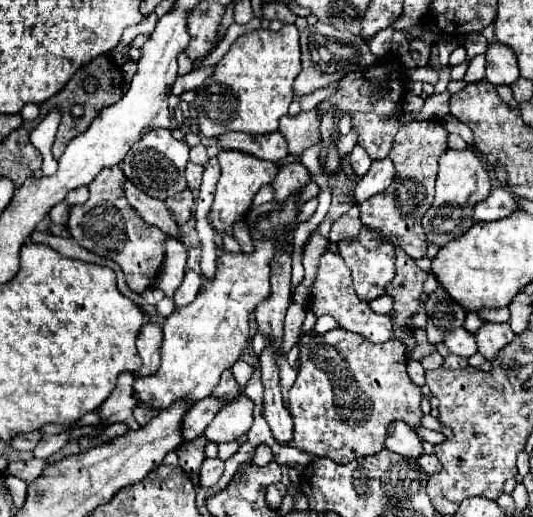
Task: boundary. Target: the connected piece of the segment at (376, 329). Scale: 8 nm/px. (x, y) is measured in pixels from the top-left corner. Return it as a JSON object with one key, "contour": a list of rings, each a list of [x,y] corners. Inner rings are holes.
{"contour":[[[325,252],[323,258],[321,258],[321,264],[319,264],[319,272],[317,272],[317,278],[315,278],[315,286],[313,286],[313,296],[311,296],[311,304],[309,308],[317,314],[317,316],[323,316],[323,314],[329,314],[333,316],[341,328],[349,330],[349,332],[355,332],[355,334],[361,334],[365,336],[367,340],[375,342],[375,344],[381,344],[381,342],[387,342],[387,340],[393,340],[395,334],[393,334],[393,324],[389,320],[389,316],[381,316],[381,314],[375,314],[367,302],[359,300],[359,296],[355,294],[353,290],[353,280],[351,280],[351,270],[347,268],[347,264],[343,262],[343,258],[339,254],[333,254],[333,252]]]}

